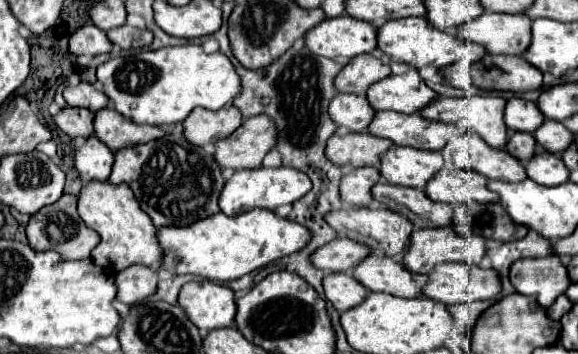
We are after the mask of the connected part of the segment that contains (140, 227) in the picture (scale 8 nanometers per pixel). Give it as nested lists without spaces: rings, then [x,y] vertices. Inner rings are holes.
[[[87,181],[79,193],[77,201],[79,217],[87,227],[95,229],[101,237],[99,245],[93,249],[91,259],[95,265],[117,273],[133,263],[141,263],[147,267],[157,267],[161,263],[161,247],[155,237],[155,225],[141,211],[135,195],[127,185],[111,185],[109,181]]]

